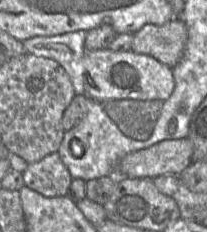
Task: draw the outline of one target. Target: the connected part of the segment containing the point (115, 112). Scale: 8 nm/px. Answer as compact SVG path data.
M117 99L99 103L124 135L146 141L153 133L164 101Z

